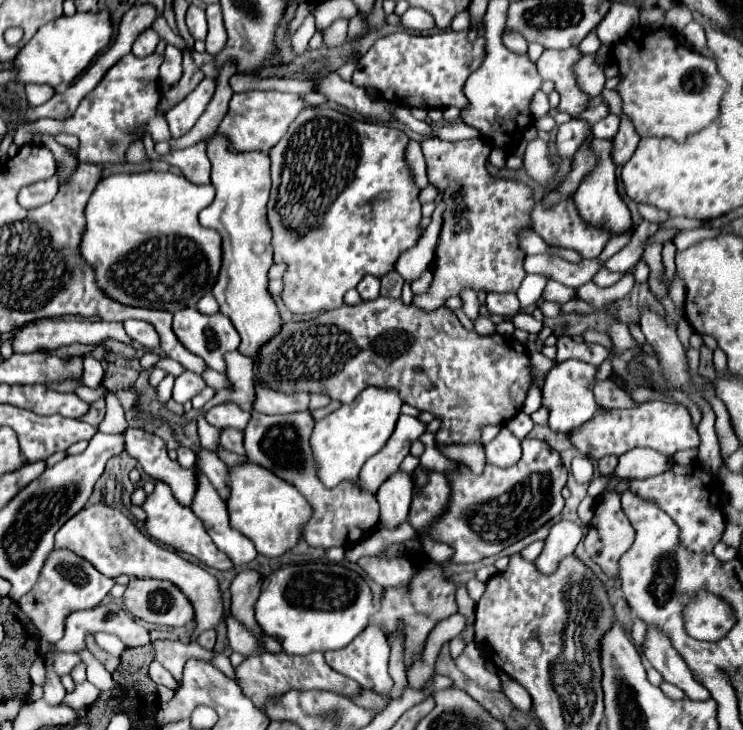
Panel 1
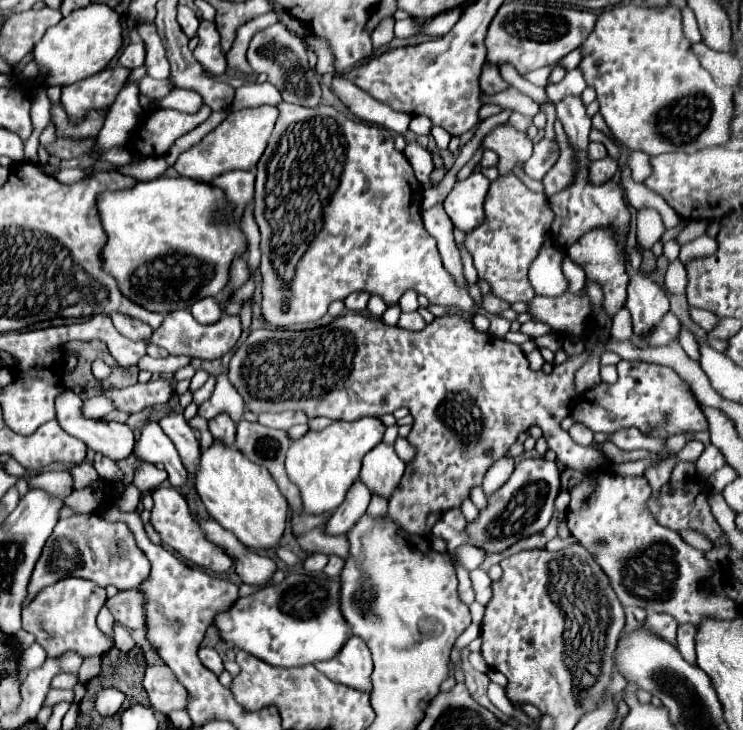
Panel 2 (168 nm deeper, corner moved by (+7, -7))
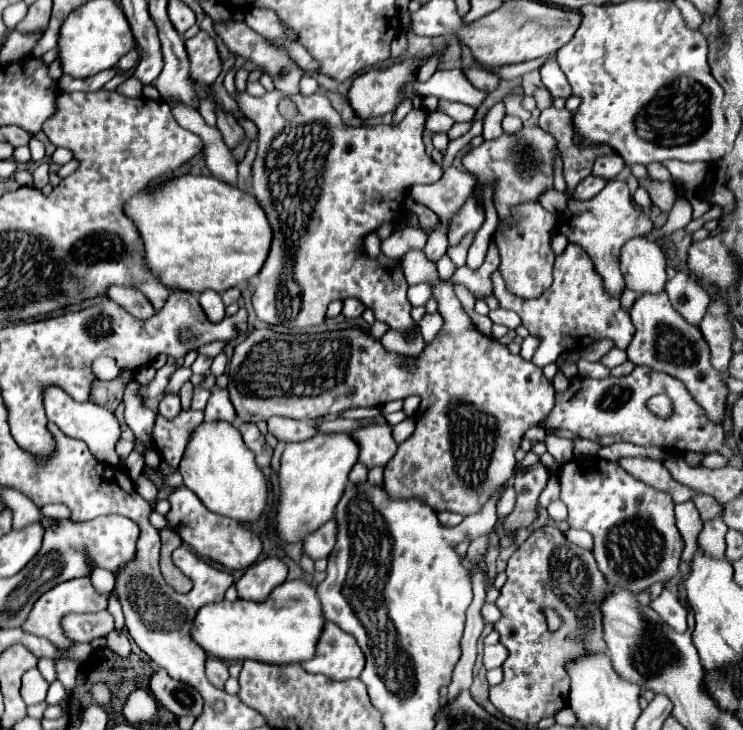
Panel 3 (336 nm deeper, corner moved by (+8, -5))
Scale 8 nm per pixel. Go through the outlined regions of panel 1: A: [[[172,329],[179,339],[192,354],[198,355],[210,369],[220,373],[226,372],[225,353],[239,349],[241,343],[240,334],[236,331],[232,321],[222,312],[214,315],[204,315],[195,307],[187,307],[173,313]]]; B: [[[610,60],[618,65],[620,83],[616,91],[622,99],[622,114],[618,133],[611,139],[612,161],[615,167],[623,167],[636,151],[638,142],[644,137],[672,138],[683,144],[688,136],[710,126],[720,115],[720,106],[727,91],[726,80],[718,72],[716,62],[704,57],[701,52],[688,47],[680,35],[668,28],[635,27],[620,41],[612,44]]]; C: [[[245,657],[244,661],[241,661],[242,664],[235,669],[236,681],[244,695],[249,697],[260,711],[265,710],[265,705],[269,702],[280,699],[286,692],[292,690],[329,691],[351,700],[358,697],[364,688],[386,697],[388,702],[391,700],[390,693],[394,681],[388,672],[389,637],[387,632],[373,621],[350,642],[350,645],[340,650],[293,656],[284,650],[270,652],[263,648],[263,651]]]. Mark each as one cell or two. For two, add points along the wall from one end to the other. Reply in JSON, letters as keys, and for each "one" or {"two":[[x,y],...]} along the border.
{"A":"one","B":{"two":[[623,116],[631,122],[634,131],[641,137]]},"C":{"two":[[325,653],[325,662],[333,670],[352,678],[363,687]]}}

